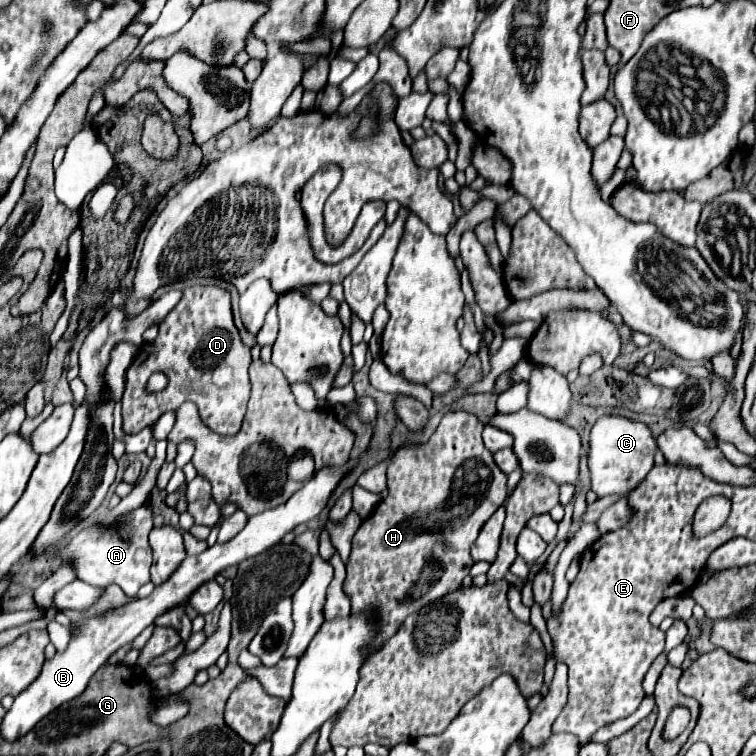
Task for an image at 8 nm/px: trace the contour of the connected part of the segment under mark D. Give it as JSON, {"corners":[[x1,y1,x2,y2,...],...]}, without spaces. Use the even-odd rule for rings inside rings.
{"corners":[[191,286,183,290,181,302,165,316,159,326,159,334,153,342,145,342,133,364,127,370,127,384,123,394,123,430,129,434,141,432,145,426,157,422,157,418,169,410,177,410,183,402,197,404,203,422,219,434,235,434,241,428,247,402,249,402,249,376,247,368,251,364,251,350,241,342,241,334,233,322,231,296,219,286],[153,372,163,372,167,376,167,388,161,392,147,392,147,382]]}

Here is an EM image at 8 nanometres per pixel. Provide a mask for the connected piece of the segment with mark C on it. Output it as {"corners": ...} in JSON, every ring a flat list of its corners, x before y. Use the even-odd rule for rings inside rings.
{"corners":[[605,414,591,428,589,438,589,470,591,470,591,486,597,496,609,494,627,494,633,490,653,468,653,452,655,438,647,424,633,422,623,416]]}

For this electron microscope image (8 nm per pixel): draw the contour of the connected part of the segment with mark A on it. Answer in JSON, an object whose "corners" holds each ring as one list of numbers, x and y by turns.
{"corners":[[141,506,123,518,121,526,111,530,101,530,97,526,83,530,79,536,75,536,67,546,59,548,59,556,63,560,71,560,77,578,85,580,93,586,109,586,117,584,127,596,135,596,137,590,149,582,149,568,153,564,153,550,149,546,149,532,153,528,153,518,149,514,147,506]]}

